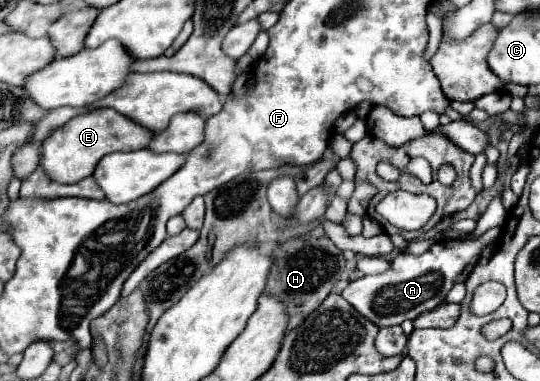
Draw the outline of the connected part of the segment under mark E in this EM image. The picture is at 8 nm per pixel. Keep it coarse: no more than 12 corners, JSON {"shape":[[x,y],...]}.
{"shape":[[89,110],[41,146],[51,180],[73,184],[111,152],[153,132],[115,110]]}

